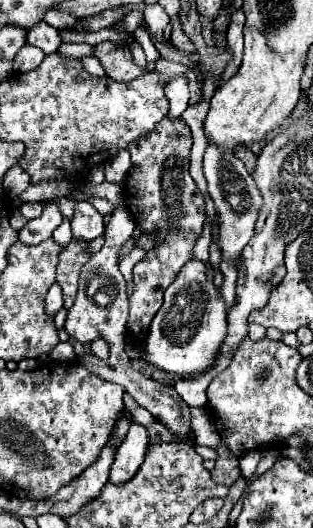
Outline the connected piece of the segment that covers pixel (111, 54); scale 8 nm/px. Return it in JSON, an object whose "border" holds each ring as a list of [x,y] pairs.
{"border":[[[101,42],[95,46],[95,56],[99,58],[107,76],[115,82],[129,82],[147,74],[147,68],[141,68],[133,62],[133,54],[125,44]]]}

